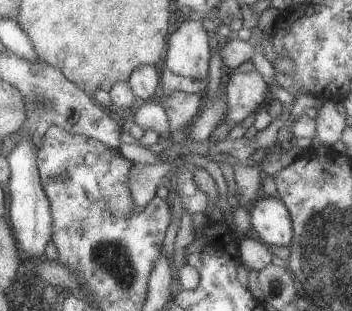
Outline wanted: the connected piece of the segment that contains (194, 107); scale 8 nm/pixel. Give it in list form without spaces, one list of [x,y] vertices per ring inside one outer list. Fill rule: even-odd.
[[[174,91],[172,95],[168,95],[164,101],[161,101],[168,113],[172,133],[190,125],[192,117],[203,109],[204,100],[194,93]]]

